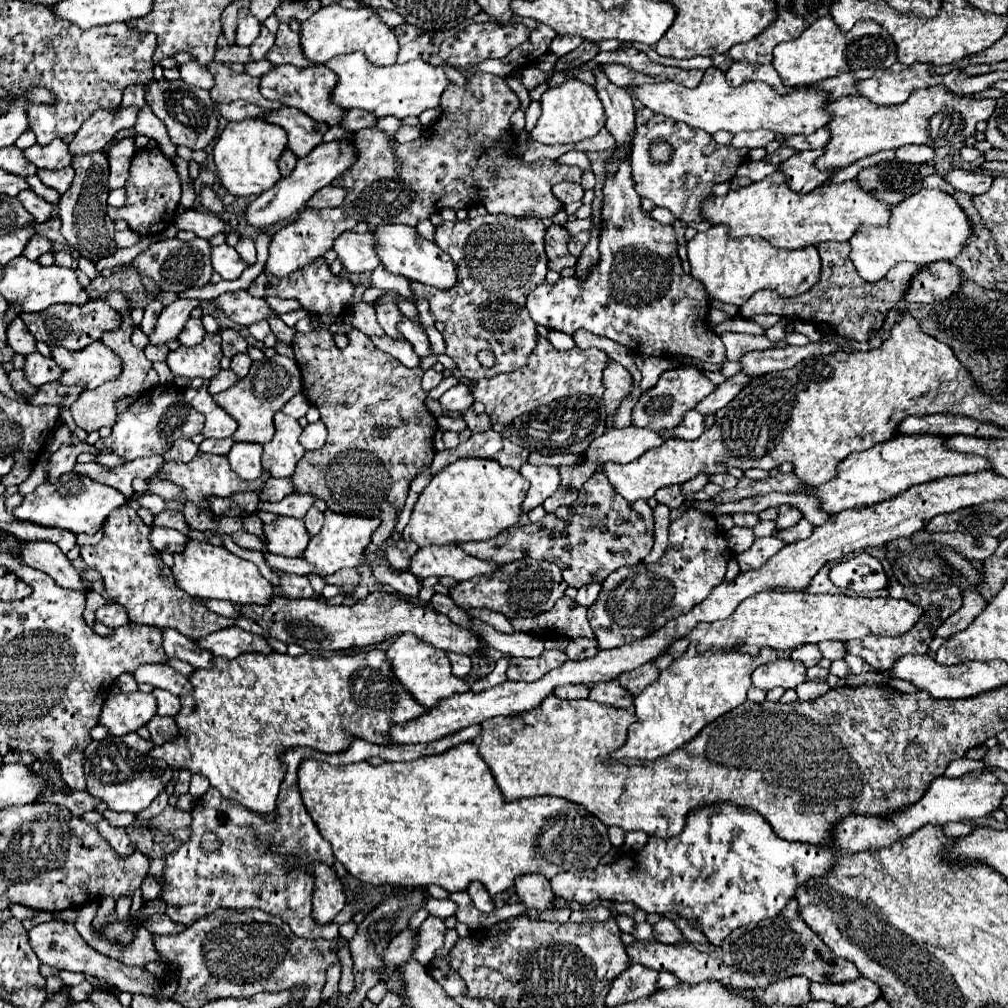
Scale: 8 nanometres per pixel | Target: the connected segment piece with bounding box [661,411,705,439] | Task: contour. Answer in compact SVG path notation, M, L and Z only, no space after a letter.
M689 411L689 415L685 415L683 423L671 431L661 431L663 435L675 435L681 439L697 439L701 433L705 431L705 415L701 415L699 411Z

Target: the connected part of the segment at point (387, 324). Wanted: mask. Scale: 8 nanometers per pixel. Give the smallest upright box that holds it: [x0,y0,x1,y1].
[373,301,403,339]

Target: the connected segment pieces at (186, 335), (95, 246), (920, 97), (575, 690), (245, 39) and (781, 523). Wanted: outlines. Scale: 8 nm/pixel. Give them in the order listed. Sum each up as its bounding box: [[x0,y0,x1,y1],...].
[[177,317,205,347],[59,151,117,263],[815,85,995,169],[555,685,589,699],[237,7,263,47],[777,505,803,529]]

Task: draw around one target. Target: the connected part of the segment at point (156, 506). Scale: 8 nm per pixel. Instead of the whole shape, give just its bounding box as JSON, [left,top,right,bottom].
[131,493,165,515]

